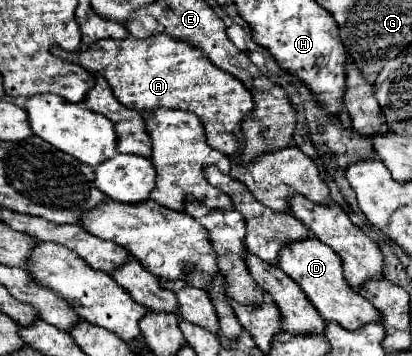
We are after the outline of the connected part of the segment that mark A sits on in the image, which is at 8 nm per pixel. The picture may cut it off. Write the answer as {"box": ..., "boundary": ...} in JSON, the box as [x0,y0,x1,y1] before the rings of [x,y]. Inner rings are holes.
{"box":[77,34,253,156],"boundary":[[[157,34],[145,40],[97,40],[77,54],[77,62],[87,70],[105,76],[117,100],[137,112],[151,112],[157,108],[175,108],[193,112],[205,126],[211,148],[227,156],[241,150],[237,128],[253,110],[251,92],[227,72],[213,66],[197,48],[183,44],[167,34]]]}

